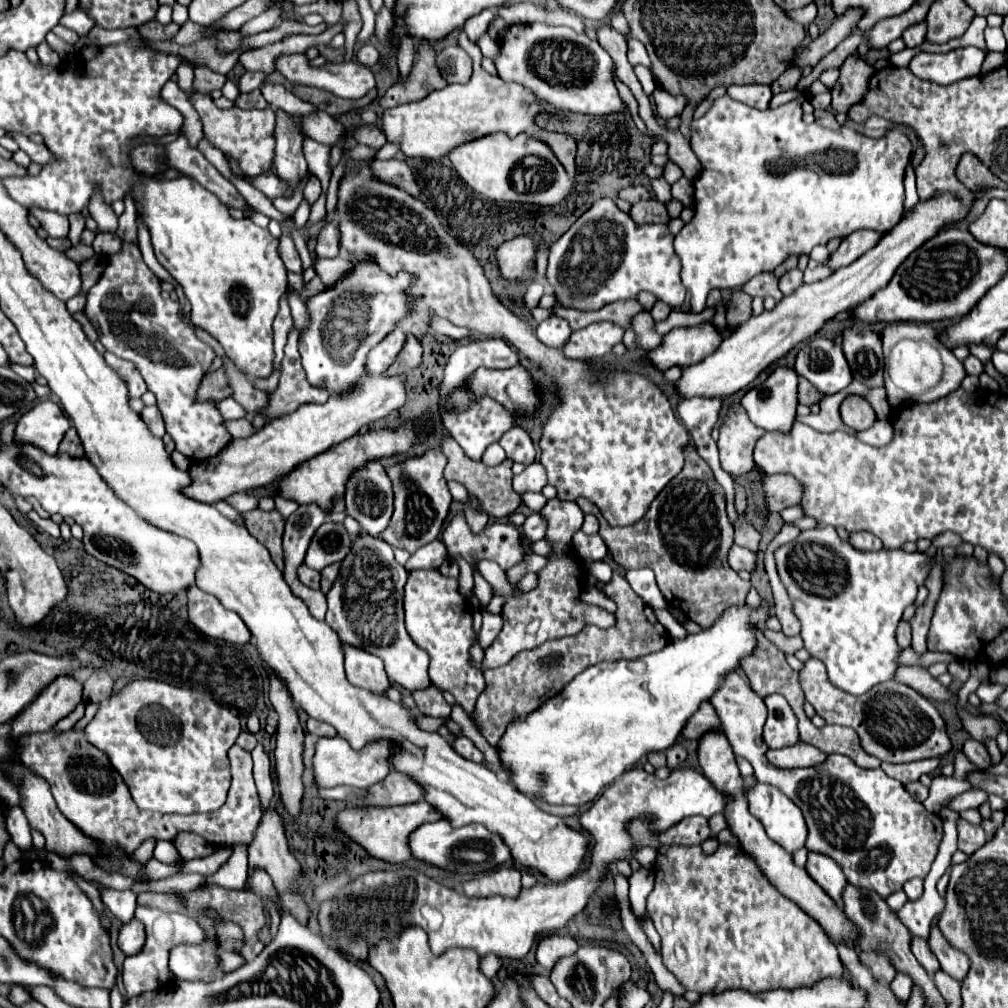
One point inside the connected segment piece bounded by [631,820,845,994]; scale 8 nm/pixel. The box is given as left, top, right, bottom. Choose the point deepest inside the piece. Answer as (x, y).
(722, 925)

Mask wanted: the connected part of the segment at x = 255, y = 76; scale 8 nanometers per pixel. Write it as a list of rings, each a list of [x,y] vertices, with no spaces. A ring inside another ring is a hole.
[[[245,72],[239,78],[239,92],[251,92],[251,90],[259,88],[259,84],[261,84],[263,78],[265,78],[263,72]]]

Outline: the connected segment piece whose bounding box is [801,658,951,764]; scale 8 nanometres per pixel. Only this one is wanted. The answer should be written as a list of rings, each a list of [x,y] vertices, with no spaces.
[[[811,658],[805,662],[805,668],[801,672],[801,686],[807,700],[815,706],[817,714],[827,724],[853,728],[861,738],[863,750],[879,758],[881,762],[915,762],[925,758],[937,758],[951,750],[951,740],[945,732],[945,722],[939,716],[937,708],[905,684],[883,682],[871,688],[871,692],[865,692],[863,696],[851,696],[847,692],[839,692],[839,688],[829,682],[827,668],[821,664],[821,660]]]

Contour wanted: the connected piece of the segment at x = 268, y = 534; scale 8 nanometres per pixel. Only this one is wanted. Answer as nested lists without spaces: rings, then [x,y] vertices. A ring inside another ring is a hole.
[[[251,510],[243,514],[243,522],[245,528],[269,550],[275,566],[279,570],[283,570],[283,546],[281,546],[281,538],[283,538],[283,526],[285,520],[277,510],[265,512],[265,510]]]

